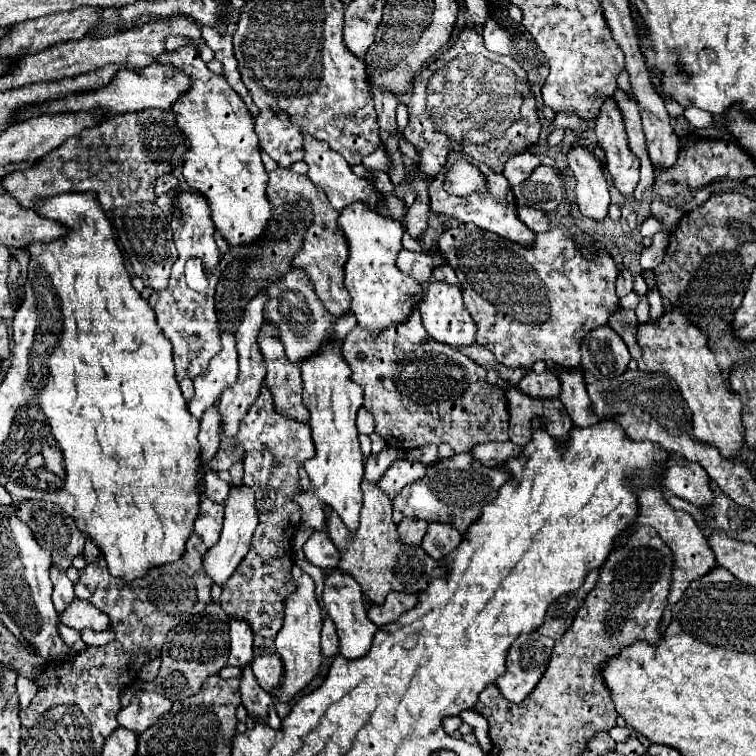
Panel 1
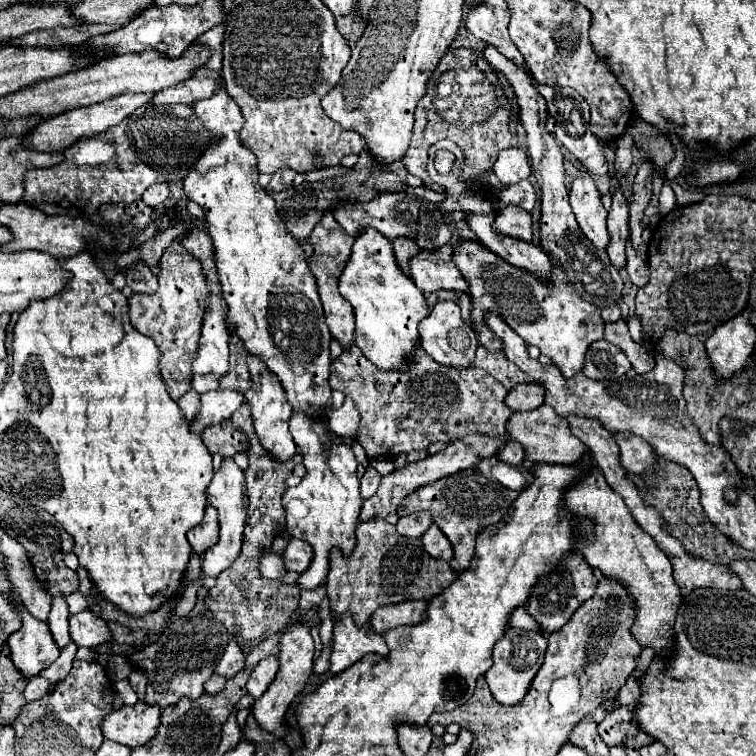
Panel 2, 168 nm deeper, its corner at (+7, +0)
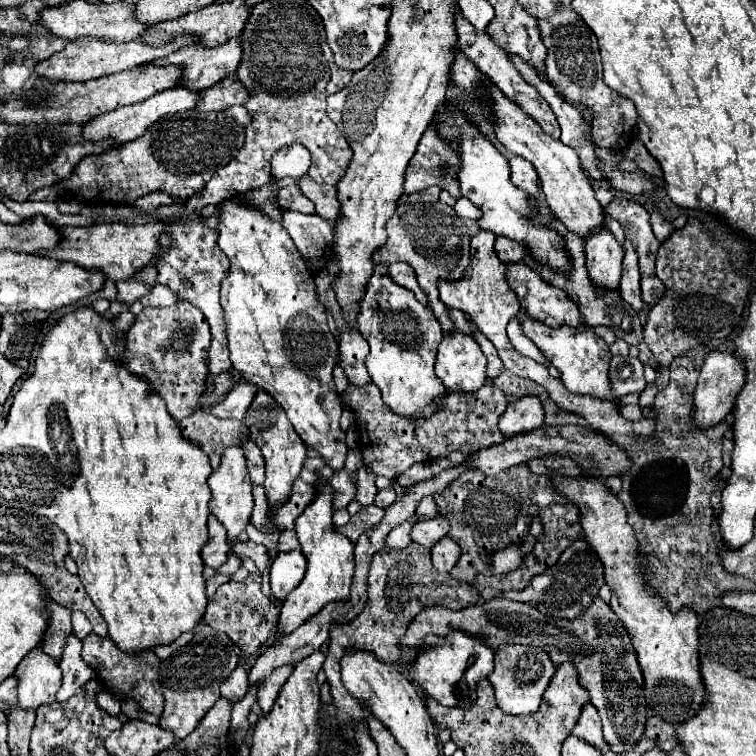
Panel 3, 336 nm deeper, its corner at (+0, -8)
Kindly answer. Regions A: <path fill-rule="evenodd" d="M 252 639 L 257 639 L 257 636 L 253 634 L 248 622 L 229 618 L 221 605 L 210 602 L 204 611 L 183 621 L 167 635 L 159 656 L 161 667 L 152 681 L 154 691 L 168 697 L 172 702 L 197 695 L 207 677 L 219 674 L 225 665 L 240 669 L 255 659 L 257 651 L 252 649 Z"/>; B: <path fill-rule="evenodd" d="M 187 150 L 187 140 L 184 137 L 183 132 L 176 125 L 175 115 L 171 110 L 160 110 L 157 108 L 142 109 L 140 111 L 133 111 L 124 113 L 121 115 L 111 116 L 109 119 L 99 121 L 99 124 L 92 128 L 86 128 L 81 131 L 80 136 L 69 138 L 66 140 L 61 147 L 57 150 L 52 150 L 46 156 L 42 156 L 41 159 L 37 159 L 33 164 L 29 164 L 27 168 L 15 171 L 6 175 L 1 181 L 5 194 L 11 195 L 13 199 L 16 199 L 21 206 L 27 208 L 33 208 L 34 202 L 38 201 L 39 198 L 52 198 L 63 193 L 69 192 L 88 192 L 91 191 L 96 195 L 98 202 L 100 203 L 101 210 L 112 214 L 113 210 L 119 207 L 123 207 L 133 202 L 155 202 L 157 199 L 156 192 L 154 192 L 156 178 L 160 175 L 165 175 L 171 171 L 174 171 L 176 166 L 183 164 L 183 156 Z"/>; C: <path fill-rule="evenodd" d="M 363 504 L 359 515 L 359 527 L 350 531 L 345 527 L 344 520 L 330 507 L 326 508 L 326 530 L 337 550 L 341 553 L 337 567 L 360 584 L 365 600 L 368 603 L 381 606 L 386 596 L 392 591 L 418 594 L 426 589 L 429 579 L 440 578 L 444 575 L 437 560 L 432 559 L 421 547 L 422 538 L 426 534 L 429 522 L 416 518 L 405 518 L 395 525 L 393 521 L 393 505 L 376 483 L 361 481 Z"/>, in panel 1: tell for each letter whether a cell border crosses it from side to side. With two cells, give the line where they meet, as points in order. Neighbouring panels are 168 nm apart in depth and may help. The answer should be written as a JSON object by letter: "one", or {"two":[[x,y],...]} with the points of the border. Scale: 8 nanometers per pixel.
{"A":{"two":[[229,618],[228,634],[230,641],[227,663]]},"B":"one","C":{"two":[[397,526],[397,535],[404,544],[420,546]]}}

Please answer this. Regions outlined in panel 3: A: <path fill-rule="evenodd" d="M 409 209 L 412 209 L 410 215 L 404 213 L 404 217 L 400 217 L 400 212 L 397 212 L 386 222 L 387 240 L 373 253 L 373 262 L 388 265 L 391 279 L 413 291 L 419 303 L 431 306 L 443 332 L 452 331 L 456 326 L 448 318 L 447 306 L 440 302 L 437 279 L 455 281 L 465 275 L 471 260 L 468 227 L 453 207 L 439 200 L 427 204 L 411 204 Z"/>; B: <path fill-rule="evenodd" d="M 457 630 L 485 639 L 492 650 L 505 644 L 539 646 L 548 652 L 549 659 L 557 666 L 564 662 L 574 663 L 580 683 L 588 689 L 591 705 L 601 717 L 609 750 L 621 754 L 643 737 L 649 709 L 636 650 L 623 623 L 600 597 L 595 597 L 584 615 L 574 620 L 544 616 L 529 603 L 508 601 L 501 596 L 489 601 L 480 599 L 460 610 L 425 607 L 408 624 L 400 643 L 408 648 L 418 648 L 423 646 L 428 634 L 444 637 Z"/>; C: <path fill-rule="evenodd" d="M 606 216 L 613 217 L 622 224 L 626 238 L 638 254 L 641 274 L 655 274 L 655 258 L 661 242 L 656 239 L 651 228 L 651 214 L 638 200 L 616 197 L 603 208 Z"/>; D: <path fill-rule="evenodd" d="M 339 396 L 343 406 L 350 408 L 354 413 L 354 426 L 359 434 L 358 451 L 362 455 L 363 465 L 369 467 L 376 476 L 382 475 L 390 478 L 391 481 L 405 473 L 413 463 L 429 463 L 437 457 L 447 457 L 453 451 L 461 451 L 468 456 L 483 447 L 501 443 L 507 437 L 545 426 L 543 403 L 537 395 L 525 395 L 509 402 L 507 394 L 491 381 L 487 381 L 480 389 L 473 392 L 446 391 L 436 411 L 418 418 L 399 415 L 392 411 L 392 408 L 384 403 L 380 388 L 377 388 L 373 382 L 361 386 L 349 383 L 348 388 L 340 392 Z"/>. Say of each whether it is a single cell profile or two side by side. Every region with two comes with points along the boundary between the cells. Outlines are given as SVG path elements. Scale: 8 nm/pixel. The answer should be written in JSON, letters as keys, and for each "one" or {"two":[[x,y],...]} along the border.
{"A":{"two":[[388,265],[395,261],[407,262],[413,269],[417,283],[431,305]]},"B":"one","C":"one","D":{"two":[[509,402],[497,423],[499,430],[506,437]]}}

